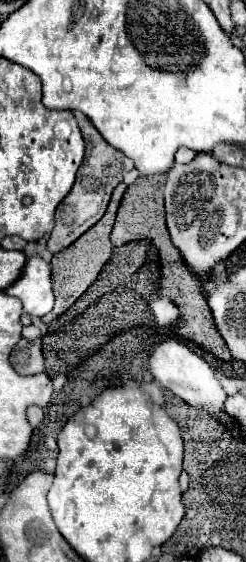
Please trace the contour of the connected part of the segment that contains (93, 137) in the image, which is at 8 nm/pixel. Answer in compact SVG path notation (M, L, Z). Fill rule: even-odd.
M75 110L73 112L77 122L79 122L79 128L83 132L83 138L85 138L85 160L77 172L77 180L75 180L75 186L71 188L71 192L67 194L67 198L57 206L57 212L55 212L55 228L51 232L51 238L47 242L47 250L51 254L71 246L81 234L85 234L91 226L95 226L101 216L105 214L105 208L109 204L109 198L111 198L111 192L113 188L123 180L123 176L133 170L133 162L119 150L115 150L113 146L109 146L103 136L95 130L95 126L89 122L89 118Z

